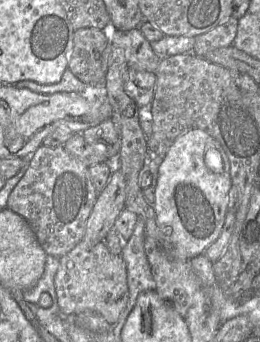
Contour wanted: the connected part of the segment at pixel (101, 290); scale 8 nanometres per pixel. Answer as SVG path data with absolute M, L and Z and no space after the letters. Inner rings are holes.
M80 241L70 252L59 258L59 263L54 279L59 312L63 315L77 315L83 311L91 311L101 315L111 326L115 325L129 299L127 271L122 255L112 254L105 242L88 245Z

